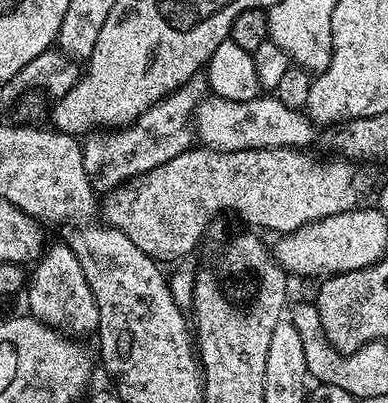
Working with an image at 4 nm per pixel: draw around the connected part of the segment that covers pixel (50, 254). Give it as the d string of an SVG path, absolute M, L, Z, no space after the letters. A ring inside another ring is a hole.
M68 244L61 245L47 245L41 258L33 263L32 273L24 290L24 297L26 296L26 302L30 305L29 317L38 319L54 330L61 330L67 336L93 335L98 329L98 309L92 296L92 288L84 278L84 268L80 268L80 260L76 260L74 249Z

